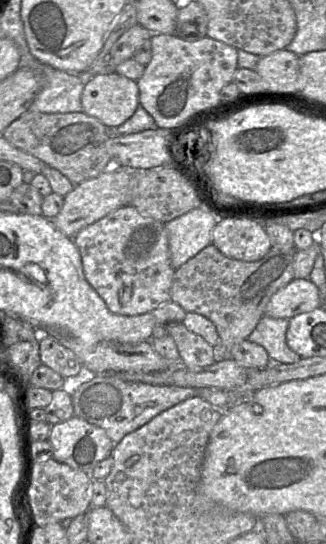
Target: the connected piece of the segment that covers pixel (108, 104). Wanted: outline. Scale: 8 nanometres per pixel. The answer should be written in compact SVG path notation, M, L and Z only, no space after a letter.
M115 72L86 79L82 92L83 112L100 120L108 128L116 128L128 120L139 104L139 88L133 81Z

